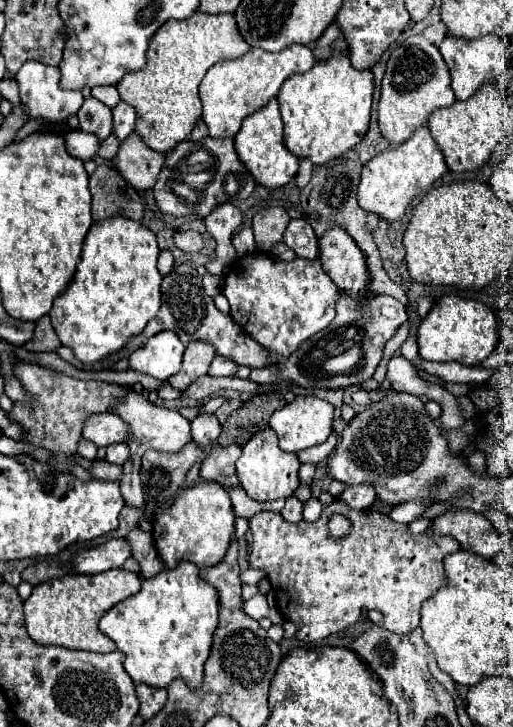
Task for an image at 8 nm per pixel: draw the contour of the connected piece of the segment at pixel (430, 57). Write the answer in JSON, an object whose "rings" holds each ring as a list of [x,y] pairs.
{"rings":[[[421,34],[409,36],[401,46],[391,52],[387,62],[387,72],[383,76],[381,100],[377,106],[379,114],[379,130],[381,136],[391,144],[403,144],[411,138],[411,134],[427,124],[427,116],[437,108],[447,108],[455,102],[455,94],[451,90],[451,76],[447,64],[439,50],[427,42]]]}

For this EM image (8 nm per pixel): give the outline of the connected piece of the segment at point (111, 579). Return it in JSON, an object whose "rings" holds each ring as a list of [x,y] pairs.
{"rings":[[[107,570],[95,576],[73,574],[59,580],[45,582],[33,588],[33,594],[25,600],[25,628],[33,642],[41,646],[59,644],[65,648],[91,650],[91,652],[113,652],[117,646],[111,638],[99,632],[101,616],[115,604],[137,594],[141,580],[137,574],[127,570]]]}

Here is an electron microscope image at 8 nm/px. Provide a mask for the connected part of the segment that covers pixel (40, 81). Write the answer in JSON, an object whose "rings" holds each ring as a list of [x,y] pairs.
{"rings":[[[25,62],[21,70],[15,74],[21,92],[21,104],[29,120],[43,120],[43,122],[65,122],[69,116],[77,114],[83,104],[83,94],[79,90],[63,90],[59,86],[59,70],[53,66],[45,66],[41,62]]]}

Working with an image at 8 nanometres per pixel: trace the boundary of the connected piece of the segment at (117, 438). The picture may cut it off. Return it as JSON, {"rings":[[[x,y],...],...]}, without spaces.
{"rings":[[[113,412],[93,414],[87,418],[83,426],[83,438],[95,442],[97,446],[111,446],[117,442],[125,442],[127,436],[129,426],[125,426],[125,422]]]}

